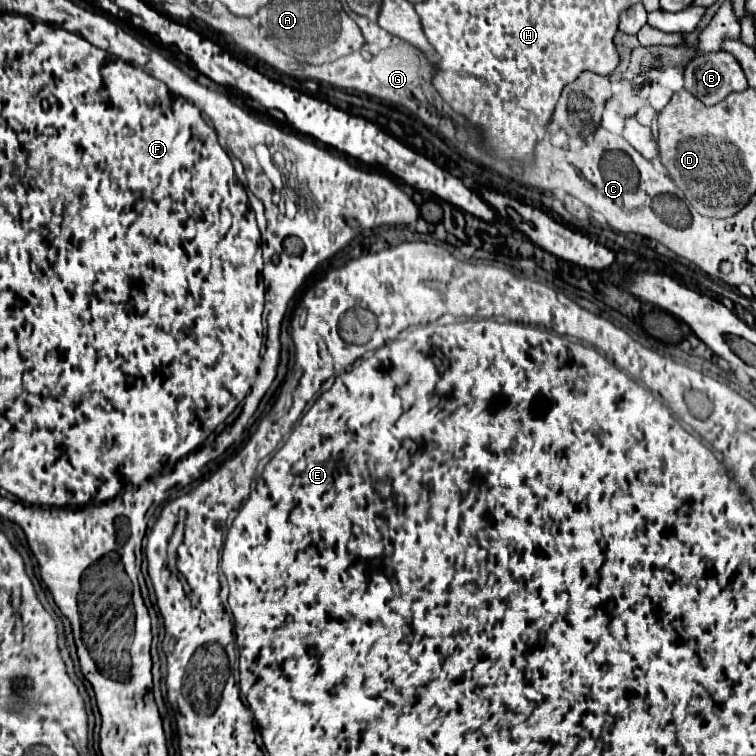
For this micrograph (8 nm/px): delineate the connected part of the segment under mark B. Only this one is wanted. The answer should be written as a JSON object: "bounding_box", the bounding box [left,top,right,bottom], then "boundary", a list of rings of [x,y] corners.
{"bounding_box":[684,51,748,105],"boundary":[[[718,51],[698,55],[684,67],[684,89],[704,105],[714,105],[728,93],[748,89],[748,83],[738,59],[728,51]]]}

